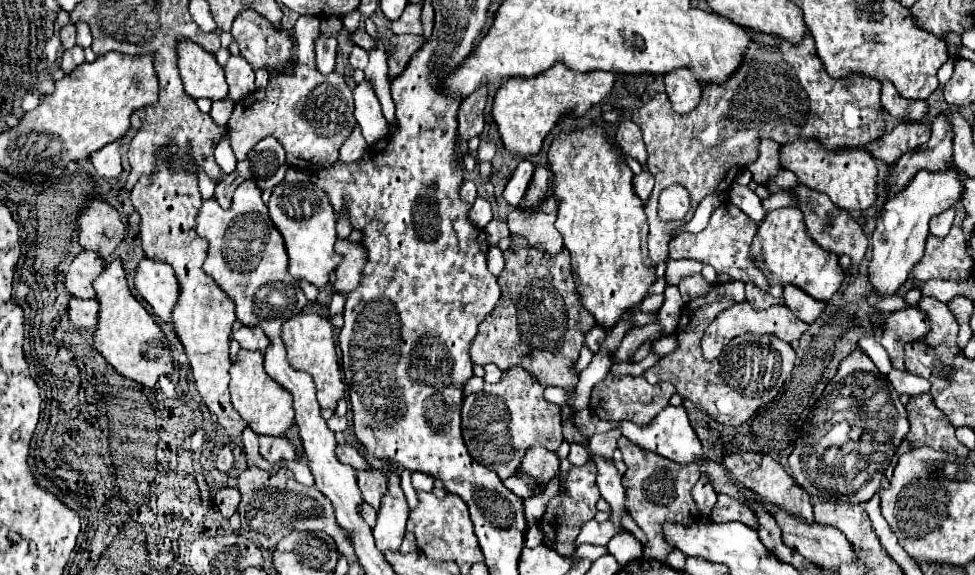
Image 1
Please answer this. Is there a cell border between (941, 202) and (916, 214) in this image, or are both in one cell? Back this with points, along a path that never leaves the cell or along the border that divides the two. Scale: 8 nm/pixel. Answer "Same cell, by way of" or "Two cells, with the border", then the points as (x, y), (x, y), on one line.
Same cell, by way of (928, 199)

